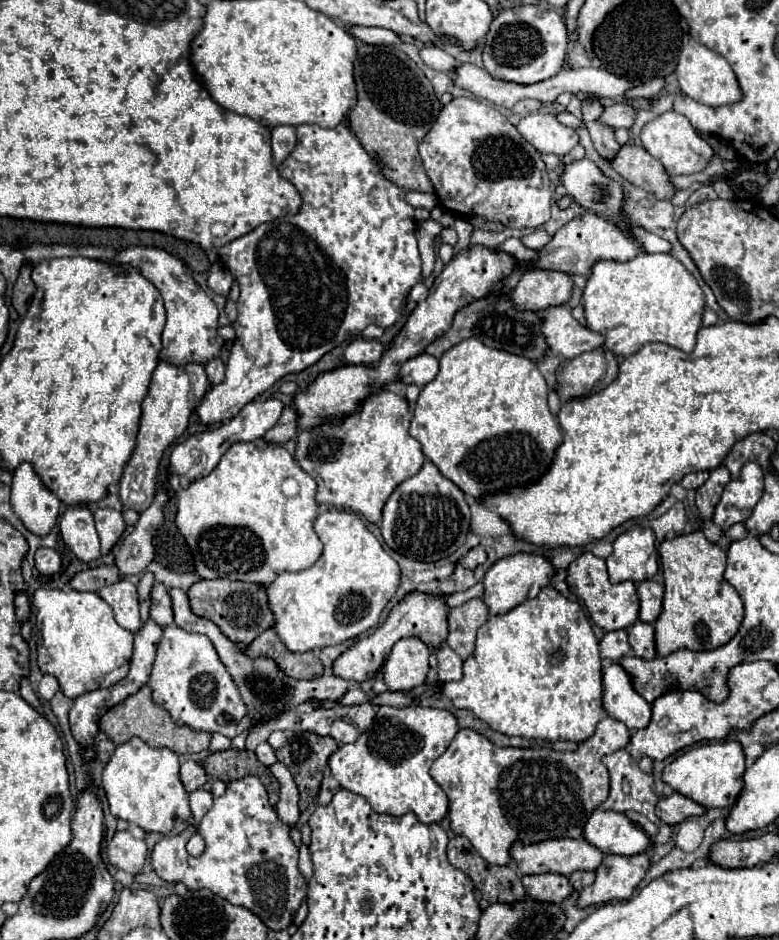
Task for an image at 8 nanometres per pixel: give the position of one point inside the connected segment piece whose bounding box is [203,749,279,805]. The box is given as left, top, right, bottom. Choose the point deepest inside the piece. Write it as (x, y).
(232, 764)

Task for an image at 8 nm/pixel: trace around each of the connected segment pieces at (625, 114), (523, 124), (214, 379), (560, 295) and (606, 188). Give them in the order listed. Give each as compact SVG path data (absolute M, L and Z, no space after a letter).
M625 103L609 105L601 113L601 123L609 125L611 129L619 129L619 127L629 129L633 125L633 121L635 121L635 109Z
M553 113L525 115L517 123L517 129L539 153L555 153L563 157L579 143L577 131L561 125Z
M213 359L205 365L207 371L207 379L211 381L211 385L219 385L225 379L225 365L221 359Z
M531 269L517 283L511 299L517 309L541 311L553 305L565 305L573 293L573 277L563 271Z
M581 159L581 161L575 161L571 165L563 165L563 175L561 175L561 185L557 185L557 191L555 191L555 199L557 203L565 209L569 203L579 203L583 209L607 219L607 221L613 221L615 225L619 225L621 229L629 229L625 219L619 217L619 209L621 209L621 201L623 201L623 189L617 181L605 177L597 165L589 159Z

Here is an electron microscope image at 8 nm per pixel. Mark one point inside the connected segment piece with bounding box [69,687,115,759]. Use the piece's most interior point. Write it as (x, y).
(84, 716)

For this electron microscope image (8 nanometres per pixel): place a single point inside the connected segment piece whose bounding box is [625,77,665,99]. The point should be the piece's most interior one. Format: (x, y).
(651, 89)

